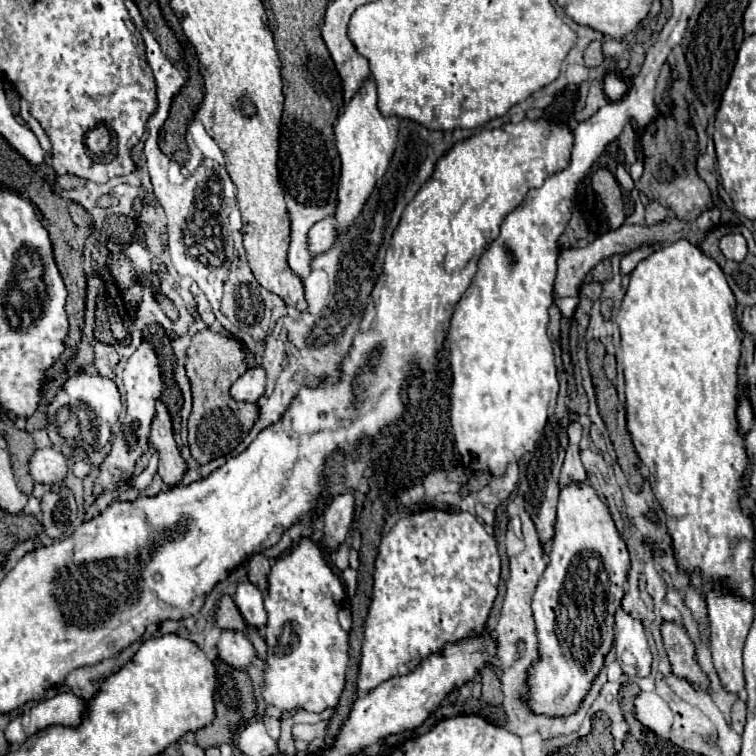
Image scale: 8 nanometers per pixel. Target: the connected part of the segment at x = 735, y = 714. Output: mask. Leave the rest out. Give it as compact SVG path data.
M737 700L733 704L733 710L731 710L731 726L737 734L743 732L745 728L745 716L747 716L747 708L745 708L745 702L743 700Z

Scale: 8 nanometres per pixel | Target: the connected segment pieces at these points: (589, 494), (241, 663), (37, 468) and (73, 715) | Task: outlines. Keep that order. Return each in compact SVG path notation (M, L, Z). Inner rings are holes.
M571 482L561 490L553 548L549 552L549 564L539 578L533 594L533 616L539 636L539 662L529 670L529 706L537 714L565 716L579 708L593 678L603 666L603 658L613 644L613 614L621 606L625 594L625 580L629 570L629 552L621 538L609 508L599 500L593 486L587 482Z
M223 630L217 648L219 648L219 656L237 670L245 670L251 664L251 660L257 656L247 636L235 630Z
M57 448L35 450L31 458L31 476L35 482L45 486L61 484L67 476L67 458Z
M73 692L57 694L55 698L43 700L28 713L11 720L5 730L5 738L11 744L23 744L29 736L49 726L79 726L85 708L85 700Z

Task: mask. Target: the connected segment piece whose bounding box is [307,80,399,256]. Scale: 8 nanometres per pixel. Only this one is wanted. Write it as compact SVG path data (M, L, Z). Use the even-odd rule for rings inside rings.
M367 80L355 98L347 104L345 112L339 116L335 124L335 144L341 158L341 174L337 184L337 206L335 214L325 216L323 220L315 222L309 230L309 252L313 256L325 254L333 248L333 244L355 226L365 202L369 200L371 192L375 190L377 182L385 176L391 156L397 146L397 128L399 120L395 116L383 116L377 108L377 90L375 82Z

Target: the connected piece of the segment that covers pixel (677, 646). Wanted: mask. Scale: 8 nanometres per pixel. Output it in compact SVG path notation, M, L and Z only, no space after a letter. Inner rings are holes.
M665 620L661 624L661 636L663 636L665 652L671 662L671 670L677 676L689 678L707 690L709 682L705 680L705 672L699 668L699 664L695 660L695 646L689 640L689 636L685 634L685 630L681 626L677 626L675 622Z

